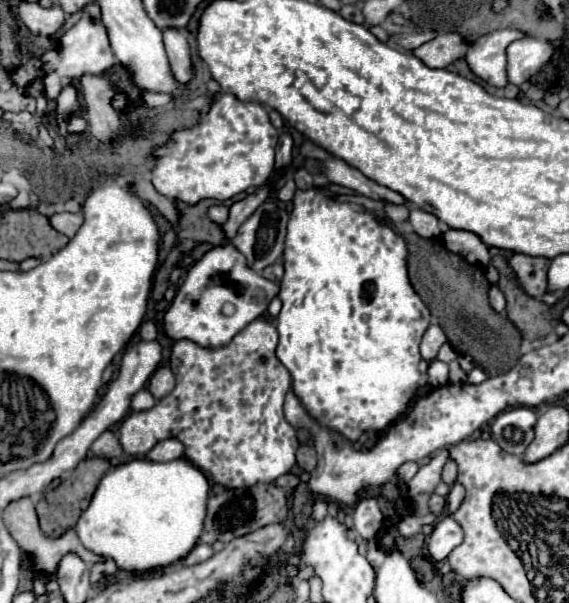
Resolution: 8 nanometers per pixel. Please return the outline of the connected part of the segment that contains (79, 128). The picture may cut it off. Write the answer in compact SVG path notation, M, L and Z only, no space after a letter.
M82 112L68 116L68 134L82 134L86 132L86 128L88 128L88 120Z

